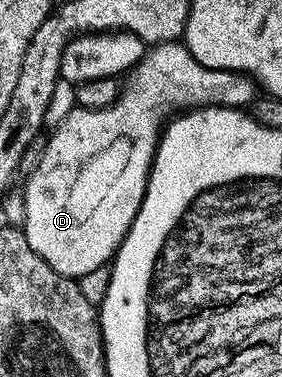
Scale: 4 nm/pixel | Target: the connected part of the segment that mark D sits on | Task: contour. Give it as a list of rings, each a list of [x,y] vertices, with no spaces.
[[[179,40],[152,45],[144,53],[143,59],[136,64],[134,70],[126,75],[125,81],[127,83],[123,82],[121,89],[118,91],[117,96],[119,96],[119,99],[112,106],[99,106],[94,110],[91,104],[76,105],[75,109],[65,116],[65,120],[50,131],[51,139],[44,144],[43,155],[40,156],[39,163],[35,166],[35,171],[27,178],[27,191],[23,194],[23,222],[21,221],[23,235],[29,240],[29,248],[33,248],[33,252],[37,252],[54,270],[61,272],[66,278],[76,280],[84,278],[89,272],[93,272],[102,266],[107,266],[114,259],[116,250],[125,240],[125,236],[129,232],[129,228],[143,203],[143,194],[147,190],[147,178],[151,175],[151,163],[155,160],[155,147],[159,145],[161,131],[164,129],[169,116],[174,115],[176,112],[186,111],[188,108],[202,108],[204,106],[247,108],[257,98],[257,93],[255,94],[257,82],[251,75],[244,74],[242,70],[218,70],[217,68],[203,66],[192,54],[190,47]]]

